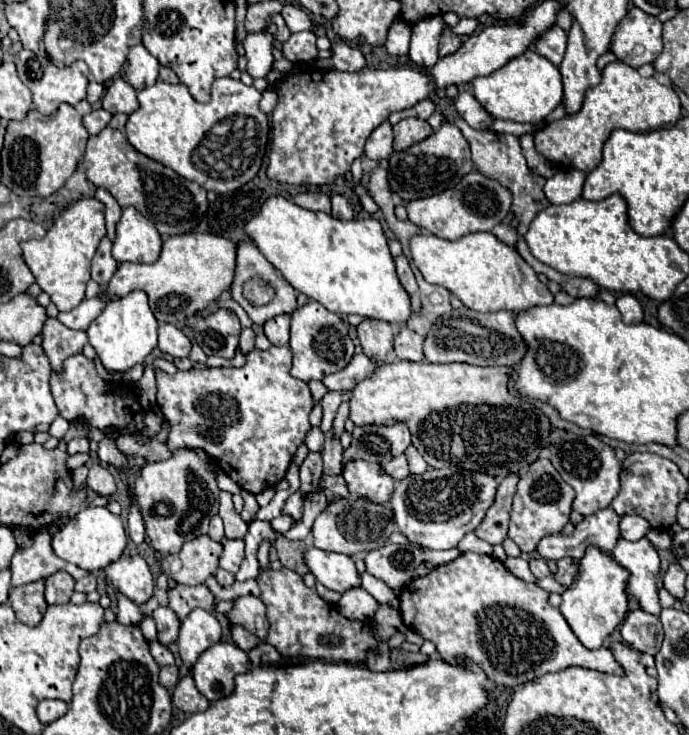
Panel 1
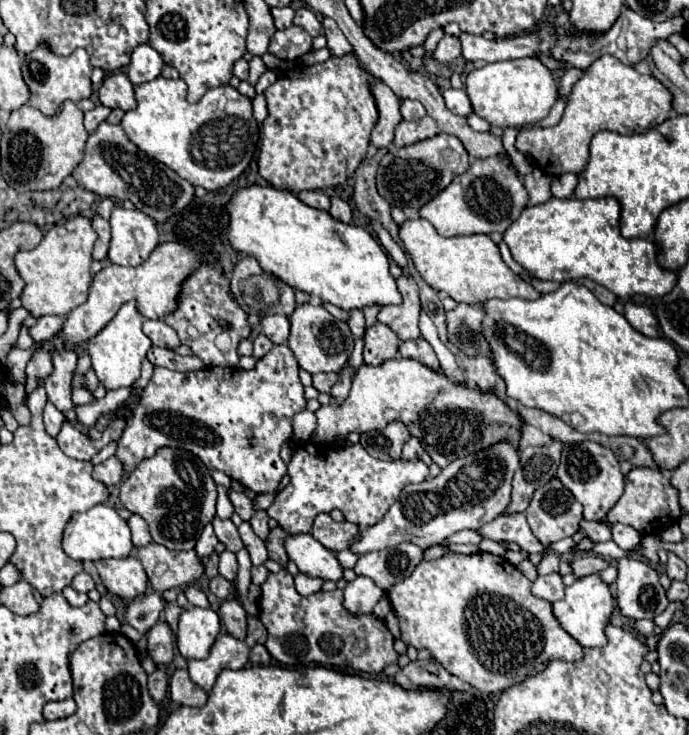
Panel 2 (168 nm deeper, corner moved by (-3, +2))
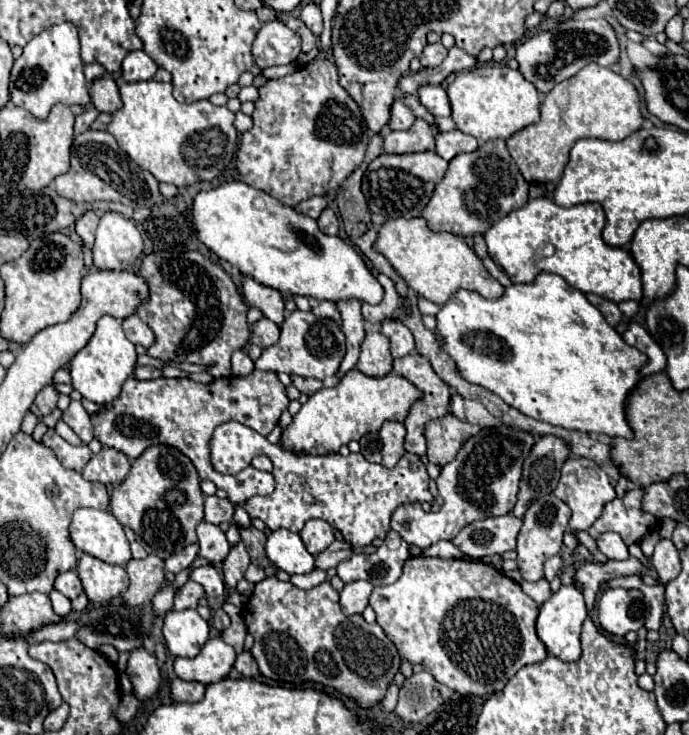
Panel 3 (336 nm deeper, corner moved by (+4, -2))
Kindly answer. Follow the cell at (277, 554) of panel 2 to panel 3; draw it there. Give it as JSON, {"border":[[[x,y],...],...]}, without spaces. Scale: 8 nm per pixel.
{"border":[[[240,528],[240,536],[242,536],[242,542],[246,544],[248,548],[248,554],[252,558],[252,564],[260,566],[260,568],[268,568],[270,566],[270,560],[264,552],[264,540],[266,540],[266,532],[260,532],[256,528]]]}

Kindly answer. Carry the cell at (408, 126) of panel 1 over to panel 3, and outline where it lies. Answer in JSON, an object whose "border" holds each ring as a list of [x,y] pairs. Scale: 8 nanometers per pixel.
{"border":[[[416,120],[412,128],[396,132],[384,132],[384,152],[388,154],[408,154],[408,152],[422,152],[434,148],[434,134],[432,128],[424,120]]]}

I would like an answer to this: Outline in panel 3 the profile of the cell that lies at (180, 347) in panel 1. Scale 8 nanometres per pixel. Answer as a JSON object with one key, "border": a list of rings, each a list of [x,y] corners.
{"border":[[[136,314],[124,318],[122,326],[124,326],[124,332],[126,332],[128,340],[132,340],[134,344],[142,344],[144,348],[150,348],[154,344],[154,340],[156,340],[152,328],[148,324],[144,324]]]}

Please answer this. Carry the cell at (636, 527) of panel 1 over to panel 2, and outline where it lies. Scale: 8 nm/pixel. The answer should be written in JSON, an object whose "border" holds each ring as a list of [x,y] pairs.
{"border":[[[613,524],[611,526],[611,534],[613,534],[613,542],[619,548],[623,548],[625,552],[633,550],[639,544],[639,540],[641,540],[641,534],[635,532],[635,528],[625,526],[625,524]]]}

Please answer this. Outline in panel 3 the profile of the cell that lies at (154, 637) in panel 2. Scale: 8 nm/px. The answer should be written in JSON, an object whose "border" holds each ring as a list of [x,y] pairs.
{"border":[[[138,648],[130,654],[128,660],[128,676],[134,684],[134,692],[140,700],[150,698],[160,686],[160,668],[154,654],[146,648]]]}

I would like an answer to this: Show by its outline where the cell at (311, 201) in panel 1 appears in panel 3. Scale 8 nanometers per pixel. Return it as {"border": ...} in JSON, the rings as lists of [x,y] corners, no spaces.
{"border":[[[312,196],[312,198],[308,198],[308,200],[304,200],[304,202],[300,202],[300,204],[296,206],[298,212],[302,212],[302,214],[314,218],[314,220],[320,216],[320,212],[322,212],[324,208],[326,208],[326,200],[324,200],[322,196]]]}

